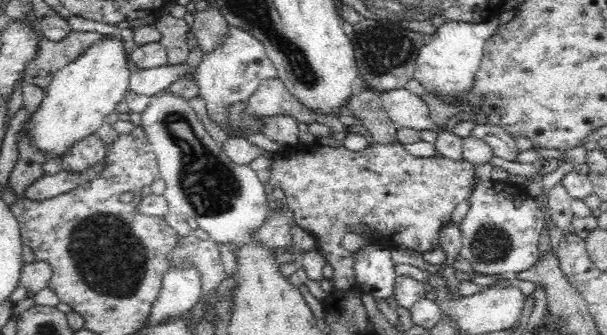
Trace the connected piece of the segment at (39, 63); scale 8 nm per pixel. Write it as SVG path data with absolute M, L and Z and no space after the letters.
M75 30L63 37L61 41L51 41L43 36L38 45L38 56L35 57L35 60L30 61L30 65L26 69L24 82L46 88L57 71L75 61L75 58L79 57L79 54L83 53L83 50L87 49L92 42L107 36L112 35Z

